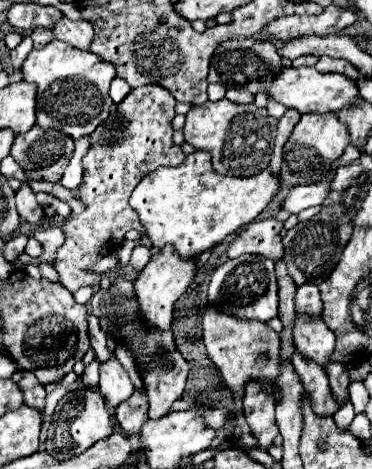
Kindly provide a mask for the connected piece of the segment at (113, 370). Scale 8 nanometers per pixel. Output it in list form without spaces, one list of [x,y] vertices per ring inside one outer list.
[[[116,359],[100,365],[98,389],[104,395],[110,409],[116,409],[120,403],[124,403],[134,393],[134,387],[132,387],[132,381],[128,379],[126,369],[120,367]]]

